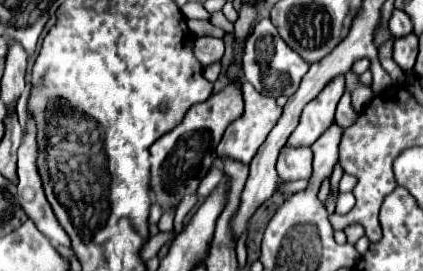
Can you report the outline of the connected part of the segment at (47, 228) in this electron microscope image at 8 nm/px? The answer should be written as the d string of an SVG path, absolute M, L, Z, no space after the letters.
M28 119L28 133L18 149L18 183L16 183L16 199L20 207L26 211L28 219L34 221L36 229L44 233L54 245L64 245L70 249L70 237L64 227L58 223L50 203L46 201L40 175L36 171L36 135L32 119Z

